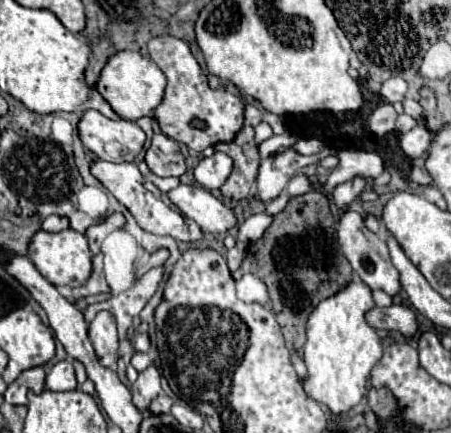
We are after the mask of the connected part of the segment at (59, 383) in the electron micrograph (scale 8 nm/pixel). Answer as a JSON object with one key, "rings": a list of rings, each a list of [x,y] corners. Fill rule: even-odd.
{"rings":[[[70,361],[56,363],[50,373],[46,375],[46,389],[48,391],[72,391],[76,389],[76,377]]]}

